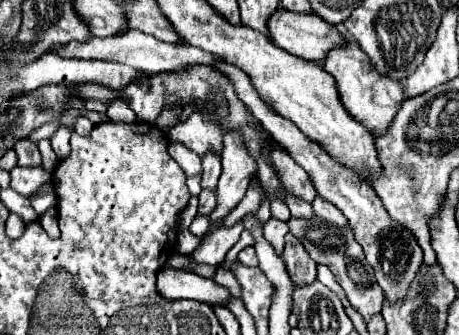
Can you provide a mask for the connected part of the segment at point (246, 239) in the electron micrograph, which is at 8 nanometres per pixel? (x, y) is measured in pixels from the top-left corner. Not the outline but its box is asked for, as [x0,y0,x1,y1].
[223,230,253,270]

